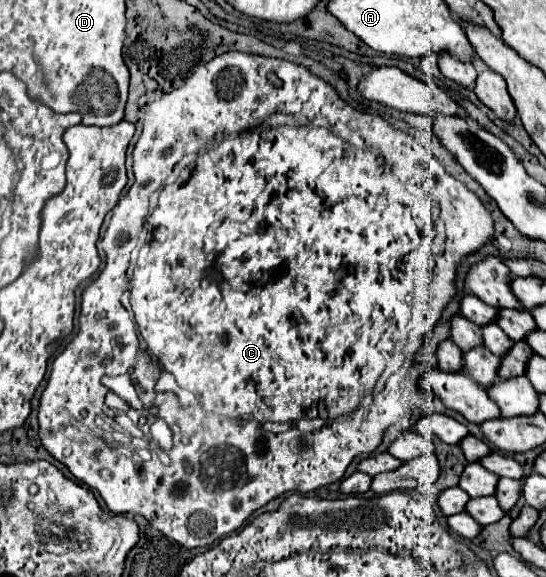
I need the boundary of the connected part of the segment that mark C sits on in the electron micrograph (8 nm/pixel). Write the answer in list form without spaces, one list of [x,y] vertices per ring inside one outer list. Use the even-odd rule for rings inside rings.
[[[228,51],[228,53],[222,53],[222,55],[214,57],[210,63],[198,67],[190,75],[190,79],[184,81],[184,85],[180,89],[162,95],[158,101],[154,101],[148,107],[146,121],[144,121],[144,131],[142,131],[140,139],[134,145],[132,157],[134,157],[136,181],[128,189],[128,193],[122,195],[120,201],[116,203],[116,207],[112,209],[110,225],[108,225],[108,229],[102,237],[102,249],[106,253],[106,267],[98,275],[98,279],[94,279],[84,289],[84,293],[82,293],[82,311],[80,311],[80,331],[68,343],[68,347],[56,357],[56,361],[52,365],[52,375],[48,379],[46,389],[42,391],[42,397],[40,397],[40,411],[38,411],[40,439],[42,439],[42,445],[48,449],[48,453],[54,459],[58,459],[60,463],[64,463],[76,479],[80,479],[82,483],[86,483],[88,487],[92,487],[100,493],[100,497],[104,499],[106,507],[112,513],[132,513],[132,515],[140,513],[148,519],[148,523],[154,529],[158,529],[166,537],[172,537],[180,545],[184,545],[188,549],[206,547],[206,545],[212,545],[214,541],[222,539],[224,535],[240,529],[244,525],[244,521],[256,509],[260,509],[270,499],[276,499],[286,491],[308,493],[316,487],[324,487],[328,483],[340,481],[346,467],[350,465],[350,461],[356,455],[372,453],[380,445],[384,429],[388,425],[396,423],[404,415],[404,407],[400,405],[400,401],[396,401],[396,395],[390,393],[392,383],[387,383],[387,381],[391,375],[399,372],[404,364],[405,356],[402,350],[405,343],[407,343],[409,329],[412,328],[410,326],[412,323],[412,321],[410,322],[410,299],[412,299],[410,293],[414,291],[414,281],[422,289],[428,289],[428,285],[432,281],[428,293],[432,291],[430,295],[436,297],[436,311],[440,311],[446,303],[442,297],[444,295],[452,297],[456,293],[454,291],[454,269],[456,269],[456,265],[460,263],[460,259],[464,255],[480,249],[486,241],[490,241],[492,235],[494,235],[494,227],[492,227],[492,217],[484,209],[480,199],[470,189],[466,189],[466,185],[462,185],[460,181],[450,177],[444,171],[444,167],[434,159],[434,155],[430,151],[426,151],[414,137],[390,127],[380,115],[366,115],[366,113],[354,111],[350,105],[346,105],[338,97],[338,93],[326,81],[312,75],[306,67],[284,61],[284,59],[272,59],[272,57],[262,57],[262,55],[246,55],[246,53],[238,53],[238,51]],[[274,115],[302,115],[310,123],[316,121],[316,119],[324,119],[332,131],[328,131],[324,127],[313,127],[309,124],[282,125],[278,128],[266,127],[268,119],[272,119]],[[150,173],[162,173],[164,175],[166,183],[164,183],[162,189],[160,189],[160,179],[158,179],[158,187],[154,187],[156,183],[150,177]],[[154,189],[160,189],[158,205],[156,205],[154,213],[148,217],[148,239],[146,239],[144,247],[140,249],[140,255],[136,259],[136,267],[132,271],[132,279],[128,279],[126,269],[130,265],[130,253],[138,245],[138,235],[144,227],[144,219],[146,219],[146,213],[148,213],[148,197],[154,193]],[[436,203],[438,203],[438,215],[444,221],[444,229],[446,229],[442,249],[444,249],[444,255],[450,253],[450,261],[448,259],[432,261],[434,221],[436,221],[434,219],[434,207],[436,207]],[[128,283],[130,283],[130,303],[132,303],[134,319],[140,327],[140,333],[142,333],[144,341],[148,343],[148,353],[154,355],[164,365],[164,369],[170,371],[176,377],[178,383],[166,371],[162,371],[160,377],[158,377],[160,369],[156,365],[156,359],[150,357],[146,351],[140,351],[134,321],[132,321],[130,313],[120,303],[122,289],[126,289]],[[120,373],[130,375],[132,385],[138,389],[138,397],[140,397],[142,405],[152,405],[152,409],[158,408],[160,417],[154,417],[154,421],[150,425],[150,434],[159,446],[164,448],[164,451],[170,450],[170,453],[168,453],[170,463],[162,463],[158,457],[152,457],[150,461],[142,461],[140,467],[134,467],[134,459],[124,457],[120,447],[110,447],[102,437],[98,437],[96,433],[86,429],[76,419],[78,417],[76,413],[93,413],[93,420],[94,417],[102,415],[104,409],[106,409],[104,401],[106,401],[106,393],[108,392],[108,388],[102,385],[102,377],[114,377],[114,375],[120,375]],[[154,385],[156,385],[158,391],[176,393],[178,399],[176,406],[172,402],[167,405],[160,402],[164,401],[168,395],[158,393],[154,389]],[[221,415],[240,417],[240,419],[256,419],[256,421],[262,421],[262,423],[266,423],[266,421],[296,421],[300,417],[324,417],[324,419],[338,417],[338,421],[330,421],[326,427],[310,431],[310,433],[300,433],[296,427],[290,427],[288,431],[274,433],[270,429],[264,429],[260,423],[252,423],[252,421],[248,421],[248,423],[246,421],[220,423]],[[174,427],[179,428],[178,435],[174,435],[177,434],[176,431],[171,430]]]

